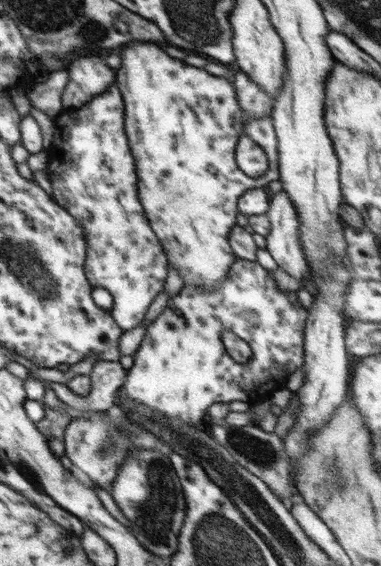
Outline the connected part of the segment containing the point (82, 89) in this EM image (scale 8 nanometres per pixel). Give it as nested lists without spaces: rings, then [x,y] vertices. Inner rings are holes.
[[[76,56],[68,62],[67,66],[63,67],[68,72],[68,84],[63,91],[62,106],[70,108],[73,106],[79,109],[84,104],[90,102],[95,96],[100,96],[104,91],[108,90],[114,84],[115,71],[112,71],[104,59],[97,56]]]

